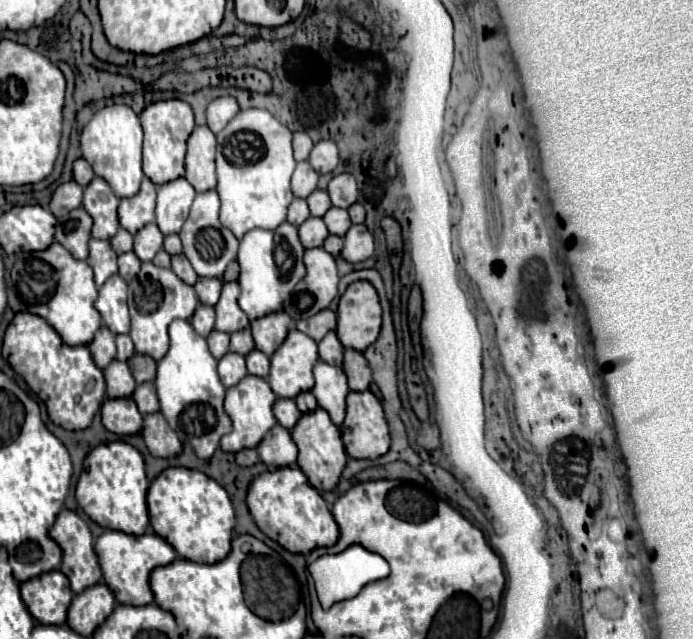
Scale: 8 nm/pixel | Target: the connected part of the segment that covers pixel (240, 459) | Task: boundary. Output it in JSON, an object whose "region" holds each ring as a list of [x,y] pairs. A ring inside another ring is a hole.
{"region":[[[247,448],[247,450],[241,450],[235,454],[237,456],[237,464],[239,466],[253,466],[259,462],[259,456],[257,456],[257,450],[253,448]]]}

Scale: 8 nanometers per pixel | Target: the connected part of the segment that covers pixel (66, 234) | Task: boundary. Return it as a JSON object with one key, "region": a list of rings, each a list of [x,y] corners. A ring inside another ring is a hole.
{"region":[[[85,208],[71,210],[65,220],[59,220],[55,240],[65,246],[73,258],[87,260],[89,258],[89,240],[91,240],[93,218],[85,212]]]}

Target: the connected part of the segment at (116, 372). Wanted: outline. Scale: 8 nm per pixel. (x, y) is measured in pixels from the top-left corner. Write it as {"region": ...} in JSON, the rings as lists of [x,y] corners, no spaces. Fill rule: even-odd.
{"region":[[[113,360],[105,370],[105,384],[107,384],[107,398],[129,398],[137,388],[137,382],[129,370],[127,362]]]}

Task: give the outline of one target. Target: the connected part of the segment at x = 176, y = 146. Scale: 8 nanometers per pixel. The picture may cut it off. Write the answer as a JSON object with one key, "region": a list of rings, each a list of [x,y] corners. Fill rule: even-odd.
{"region":[[[165,100],[153,102],[139,114],[145,142],[143,142],[143,172],[153,184],[167,184],[175,178],[185,174],[185,152],[187,152],[187,138],[195,128],[193,110],[183,100]]]}

